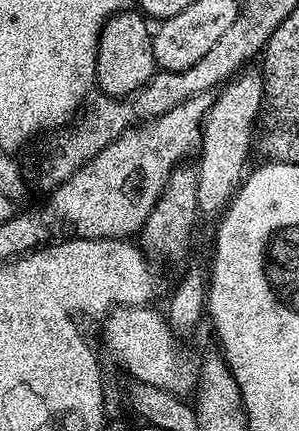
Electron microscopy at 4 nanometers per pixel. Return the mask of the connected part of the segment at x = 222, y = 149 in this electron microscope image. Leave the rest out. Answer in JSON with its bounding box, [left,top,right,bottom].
[196,72,264,216]

